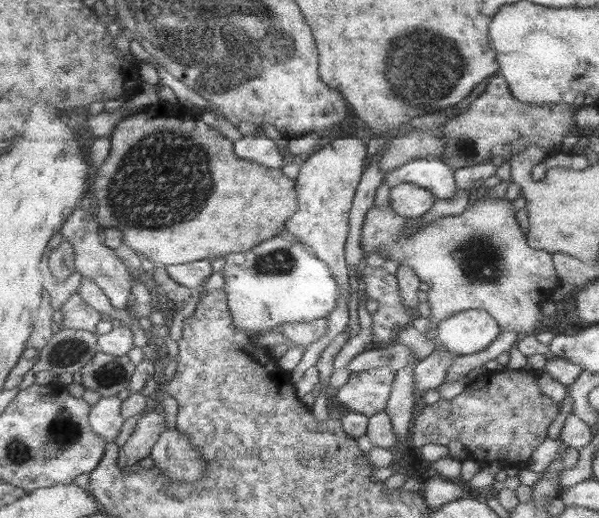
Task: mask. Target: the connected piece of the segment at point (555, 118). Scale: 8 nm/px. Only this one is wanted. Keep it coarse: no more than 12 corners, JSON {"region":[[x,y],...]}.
{"region":[[491,78],[441,128],[453,170],[530,142],[548,152],[576,124],[569,104],[517,100]]}

